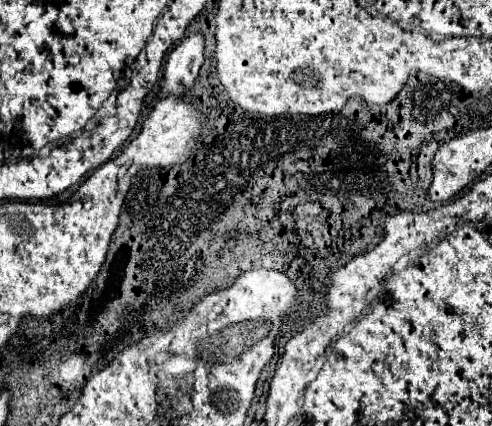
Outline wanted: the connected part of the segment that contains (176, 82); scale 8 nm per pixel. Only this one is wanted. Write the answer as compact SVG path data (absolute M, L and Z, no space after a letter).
M194 32L186 36L168 56L164 80L160 82L160 96L182 96L192 88L198 70L204 62L204 34Z

